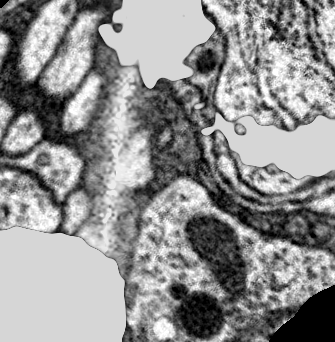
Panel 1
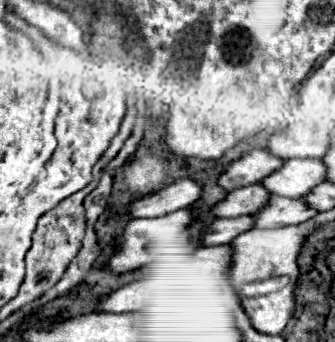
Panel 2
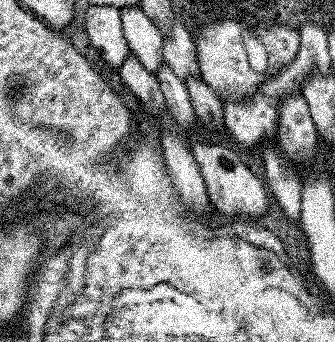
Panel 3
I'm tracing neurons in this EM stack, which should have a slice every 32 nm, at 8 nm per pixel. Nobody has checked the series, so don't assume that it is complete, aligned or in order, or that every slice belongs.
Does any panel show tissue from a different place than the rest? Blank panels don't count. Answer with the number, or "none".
none

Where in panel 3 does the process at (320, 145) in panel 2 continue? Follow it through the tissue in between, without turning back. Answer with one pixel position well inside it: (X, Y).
(104, 26)

